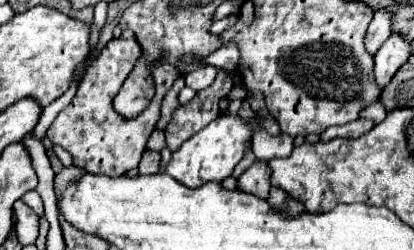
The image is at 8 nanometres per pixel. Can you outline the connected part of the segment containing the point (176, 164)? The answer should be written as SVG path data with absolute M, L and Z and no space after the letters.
M255 111L255 121L251 121L251 123L247 123L239 115L221 113L221 117L211 121L207 127L203 127L199 133L195 133L187 143L183 143L173 153L171 163L167 165L165 171L187 187L199 187L207 181L223 181L225 177L229 177L233 173L235 165L251 149L251 139L253 139L255 129L263 129L261 115L257 111Z

